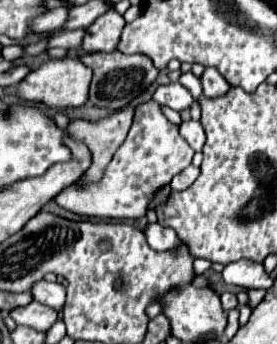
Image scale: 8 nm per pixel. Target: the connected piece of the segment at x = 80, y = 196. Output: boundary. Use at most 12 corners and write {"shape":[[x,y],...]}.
{"shape":[[153,100],[135,108],[101,182],[55,202],[141,218],[193,150]]}

